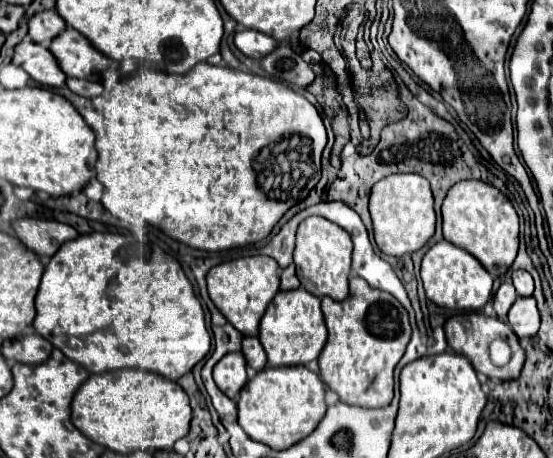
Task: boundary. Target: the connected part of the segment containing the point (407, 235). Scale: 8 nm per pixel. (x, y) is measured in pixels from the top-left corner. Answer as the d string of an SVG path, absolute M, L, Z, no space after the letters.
M418 173L390 175L372 187L370 215L374 223L374 239L382 253L402 257L424 247L436 231L436 211L430 183Z

